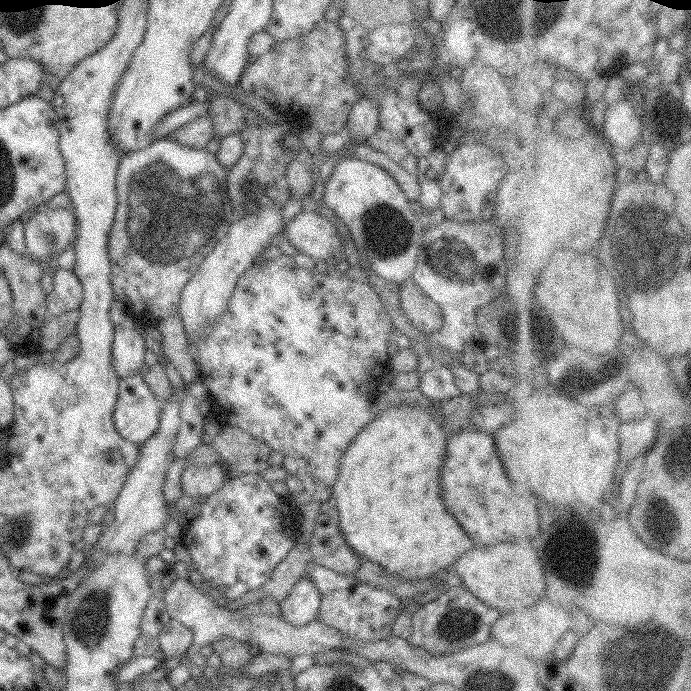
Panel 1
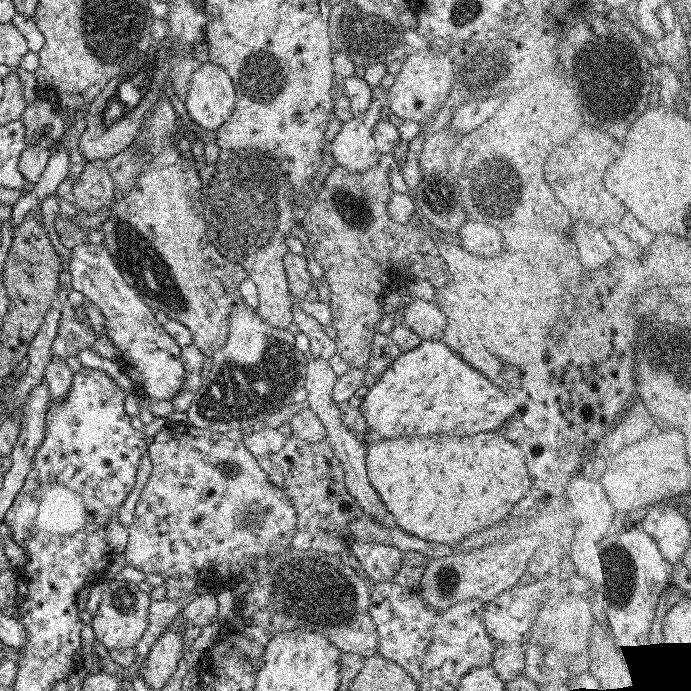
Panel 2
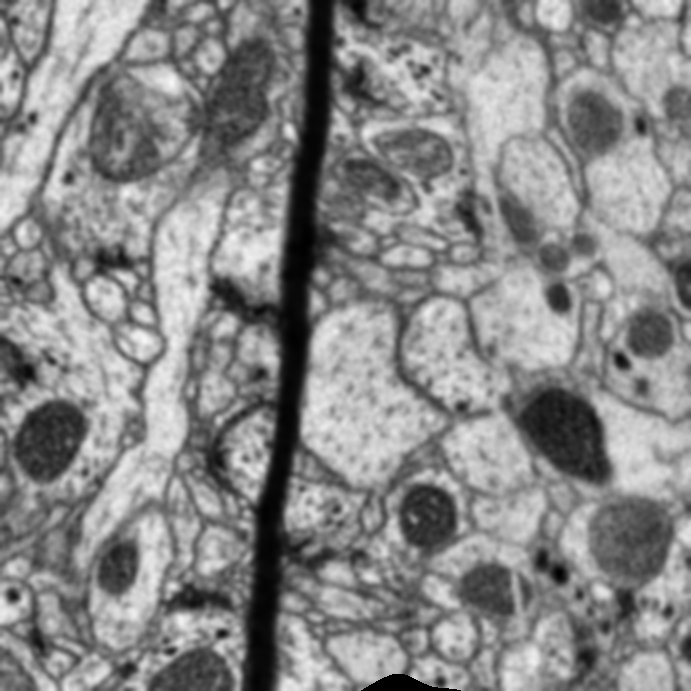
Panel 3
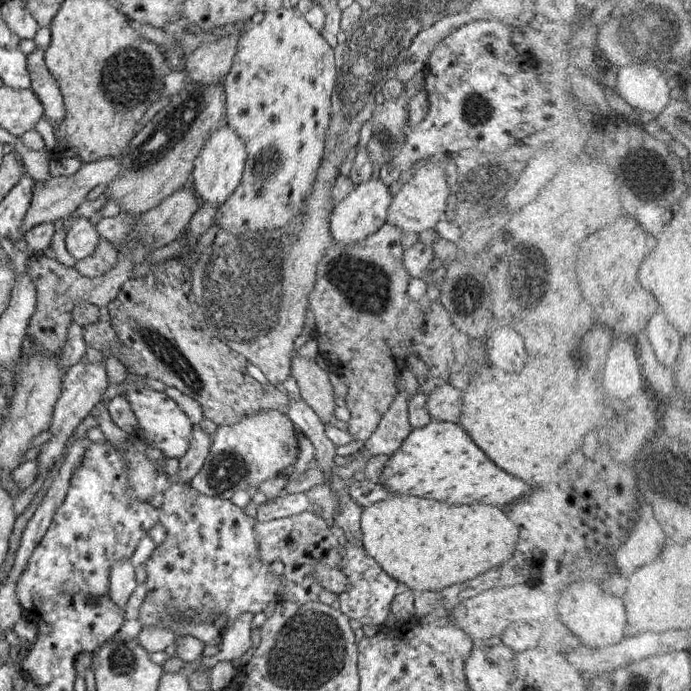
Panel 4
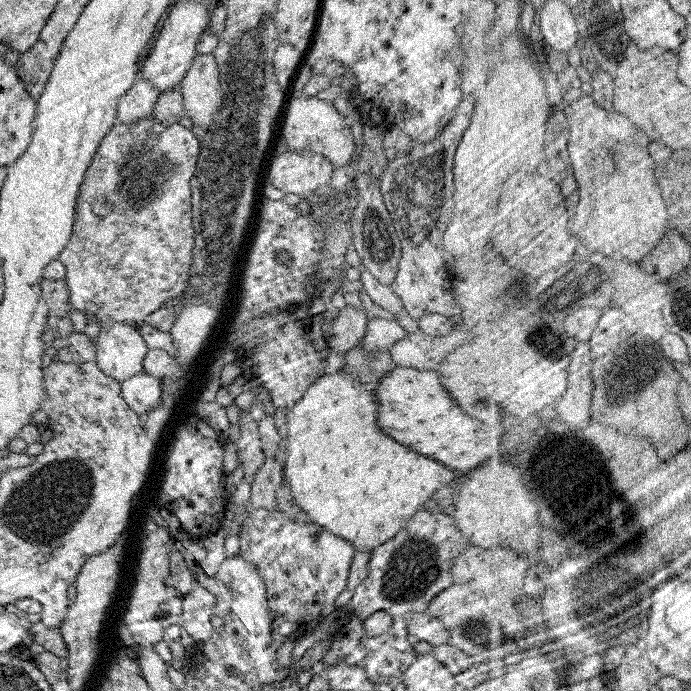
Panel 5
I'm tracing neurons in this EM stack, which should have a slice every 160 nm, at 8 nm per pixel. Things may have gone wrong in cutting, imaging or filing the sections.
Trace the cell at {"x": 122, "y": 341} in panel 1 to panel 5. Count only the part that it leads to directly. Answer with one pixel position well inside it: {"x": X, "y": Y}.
{"x": 120, "y": 351}

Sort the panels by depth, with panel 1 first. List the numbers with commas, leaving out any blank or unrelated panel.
1, 3, 5, 4, 2

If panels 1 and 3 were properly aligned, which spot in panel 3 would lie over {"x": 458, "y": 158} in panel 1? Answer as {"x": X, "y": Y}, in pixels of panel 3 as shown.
{"x": 390, "y": 64}

